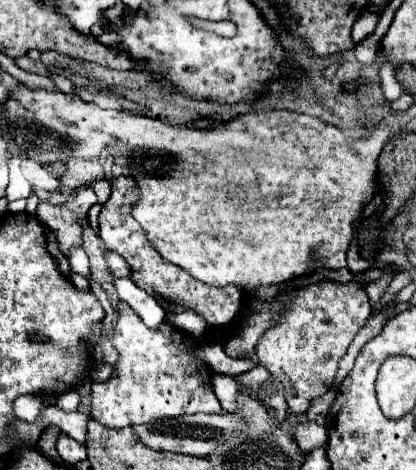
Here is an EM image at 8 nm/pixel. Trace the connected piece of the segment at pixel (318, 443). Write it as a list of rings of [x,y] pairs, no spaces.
[[[307,422],[307,424],[297,424],[295,426],[295,438],[299,448],[305,454],[311,454],[311,450],[321,448],[327,444],[327,430],[325,426],[317,424],[317,422]]]

